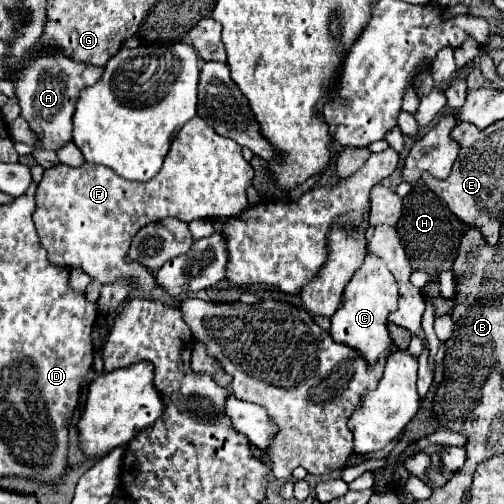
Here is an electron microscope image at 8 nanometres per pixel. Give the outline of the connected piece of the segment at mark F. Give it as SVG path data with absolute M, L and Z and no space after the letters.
M196 116L172 140L162 170L148 184L128 184L110 168L94 164L82 164L78 168L58 164L48 168L36 192L34 224L40 246L48 252L52 264L82 268L100 286L124 280L130 282L134 292L154 292L158 288L156 276L146 266L128 258L128 248L136 232L166 216L184 222L238 216L250 208L246 190L252 186L252 178L254 170L242 158L238 144L216 134Z

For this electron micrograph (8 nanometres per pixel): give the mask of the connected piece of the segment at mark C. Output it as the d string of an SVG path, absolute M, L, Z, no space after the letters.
M366 254L362 268L356 270L356 274L342 292L340 308L330 318L332 338L336 342L358 348L358 352L362 350L364 358L374 364L382 356L382 352L392 352L392 340L388 336L386 322L388 322L388 312L396 308L396 300L398 300L398 284L394 276L380 258Z

